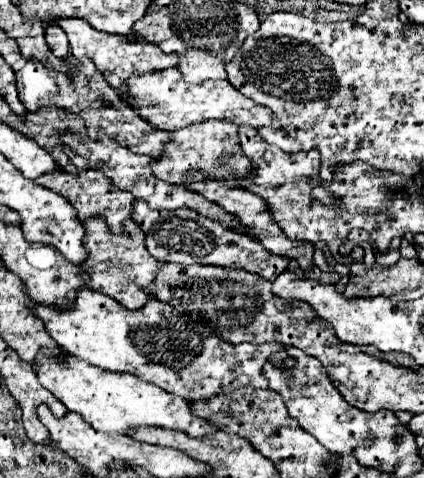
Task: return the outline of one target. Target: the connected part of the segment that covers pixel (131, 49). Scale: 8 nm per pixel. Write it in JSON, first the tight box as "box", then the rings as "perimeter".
{"box":[57,18,177,100],"perimeter":[[[63,18],[63,20],[57,20],[57,26],[61,26],[67,32],[69,44],[71,44],[71,54],[77,60],[89,58],[97,66],[97,70],[105,76],[105,80],[111,84],[111,88],[123,100],[129,90],[127,78],[133,76],[133,72],[145,74],[145,72],[159,72],[159,70],[167,70],[171,66],[177,66],[177,54],[165,54],[155,44],[149,44],[147,40],[129,40],[125,36],[99,32],[81,18]]]}

